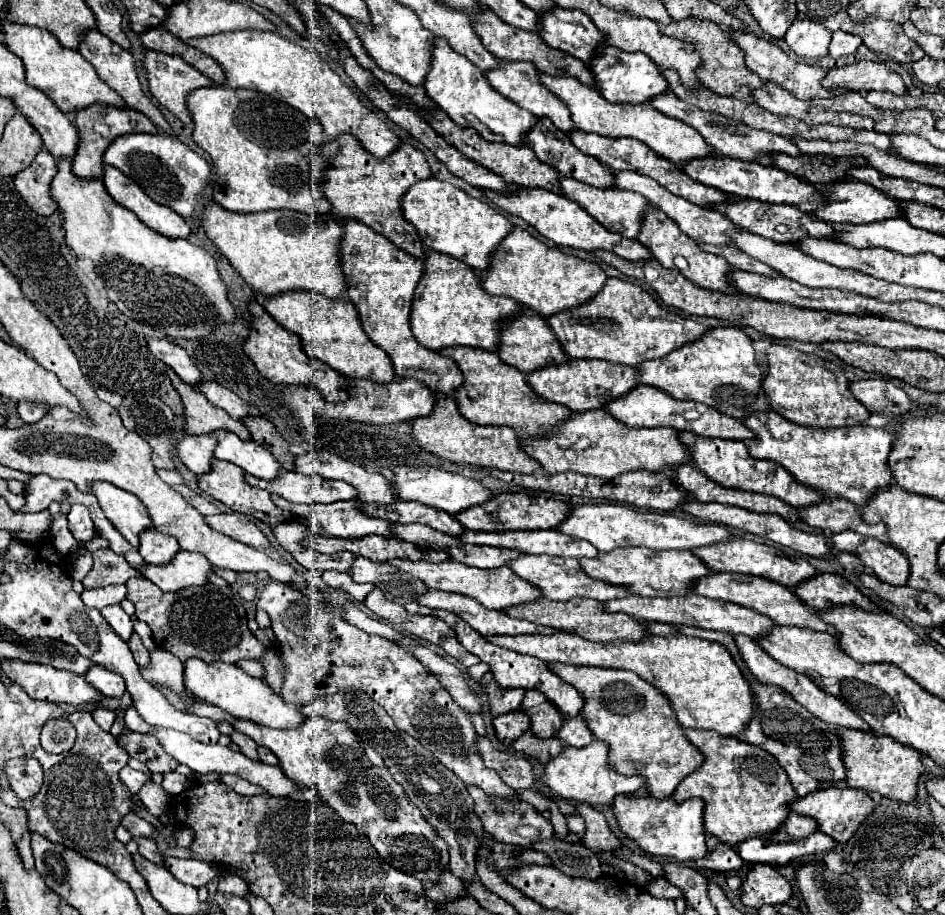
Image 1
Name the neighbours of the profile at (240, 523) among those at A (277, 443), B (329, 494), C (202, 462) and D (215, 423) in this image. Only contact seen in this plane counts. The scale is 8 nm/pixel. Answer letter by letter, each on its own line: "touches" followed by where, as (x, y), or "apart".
A: apart
B: apart
C: apart
D: apart

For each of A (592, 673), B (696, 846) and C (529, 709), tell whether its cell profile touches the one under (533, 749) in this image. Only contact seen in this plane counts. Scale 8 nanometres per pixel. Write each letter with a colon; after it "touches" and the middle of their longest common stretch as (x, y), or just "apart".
A: apart
B: apart
C: touches (538, 737)

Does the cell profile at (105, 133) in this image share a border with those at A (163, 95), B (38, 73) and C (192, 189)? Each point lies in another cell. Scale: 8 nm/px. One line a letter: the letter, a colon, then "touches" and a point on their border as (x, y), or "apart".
A: apart
B: touches (97, 103)
C: touches (124, 134)

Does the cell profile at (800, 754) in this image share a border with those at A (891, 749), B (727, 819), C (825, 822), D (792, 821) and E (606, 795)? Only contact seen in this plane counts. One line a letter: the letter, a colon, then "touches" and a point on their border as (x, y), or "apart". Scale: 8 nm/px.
A: touches (841, 755)
B: touches (774, 758)
C: touches (821, 788)
D: apart
E: apart

